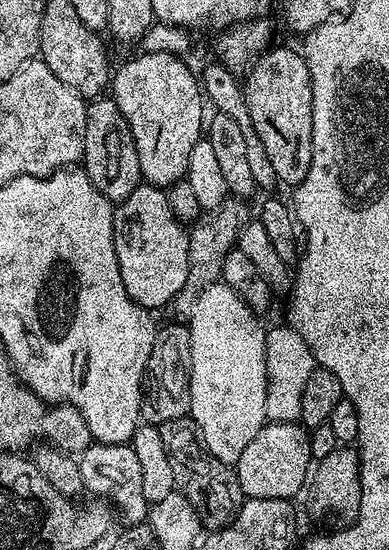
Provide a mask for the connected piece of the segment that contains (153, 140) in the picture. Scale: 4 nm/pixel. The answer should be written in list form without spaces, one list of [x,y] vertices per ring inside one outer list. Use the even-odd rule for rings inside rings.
[[[144,51],[133,59],[128,59],[120,68],[115,68],[110,79],[110,97],[122,109],[122,117],[130,125],[134,145],[138,149],[138,165],[143,182],[165,189],[183,180],[188,174],[190,149],[202,138],[202,128],[206,123],[206,99],[202,94],[197,72],[191,71],[183,63],[179,54],[171,55],[165,51]]]

